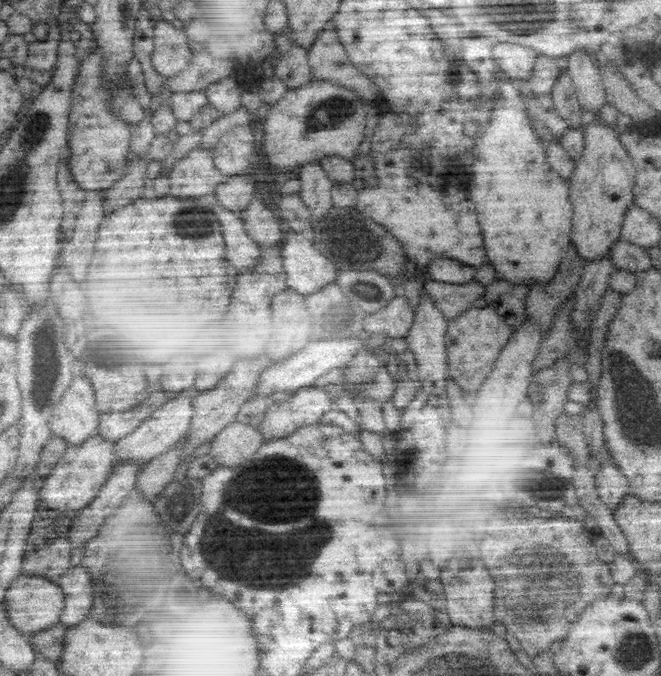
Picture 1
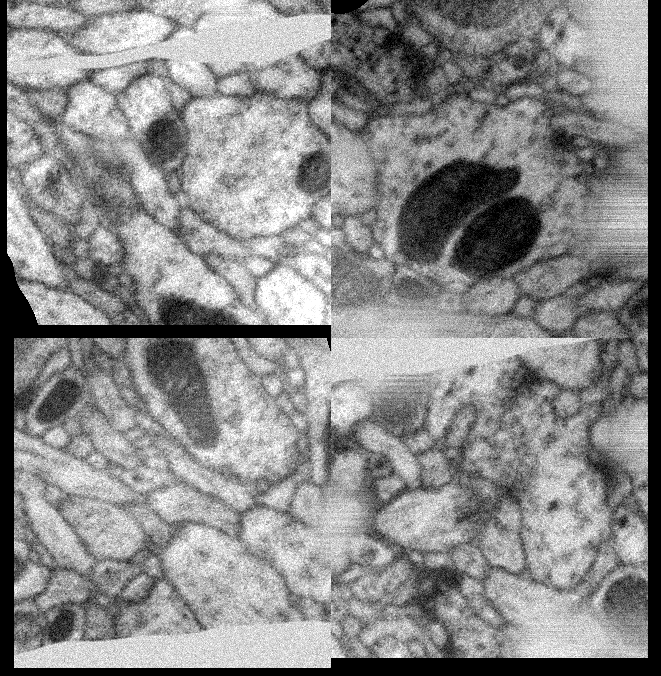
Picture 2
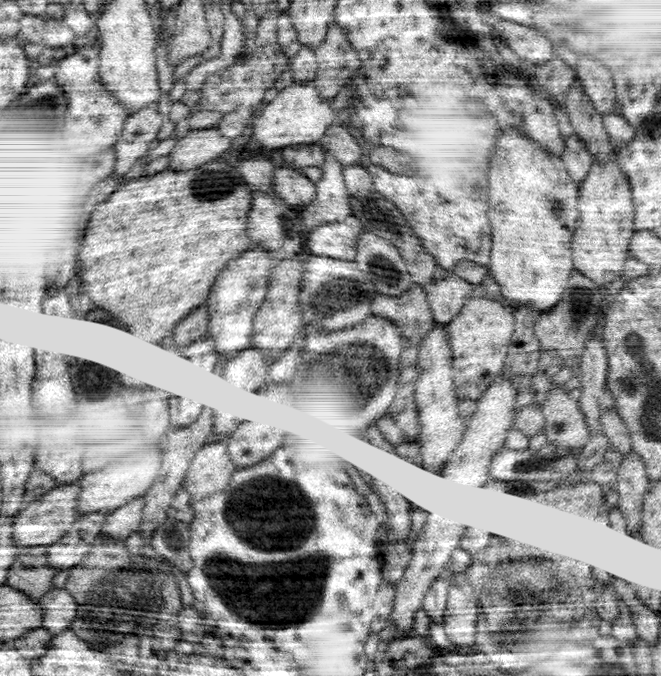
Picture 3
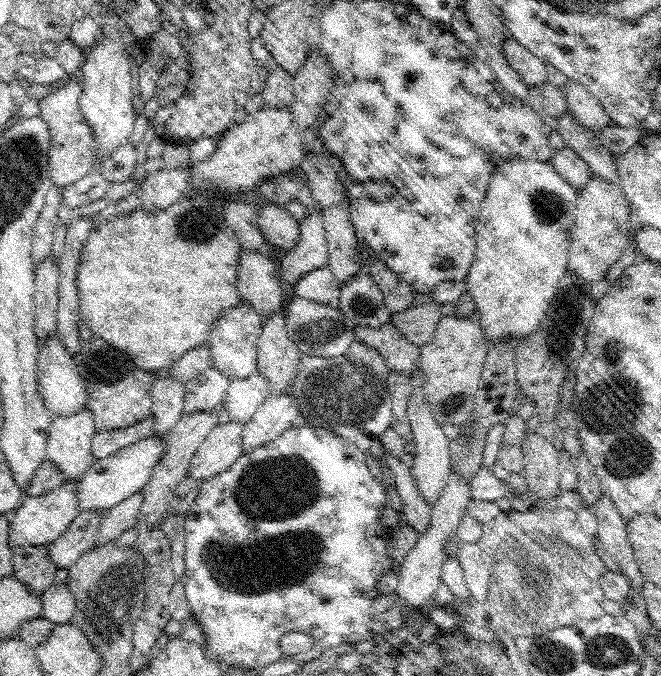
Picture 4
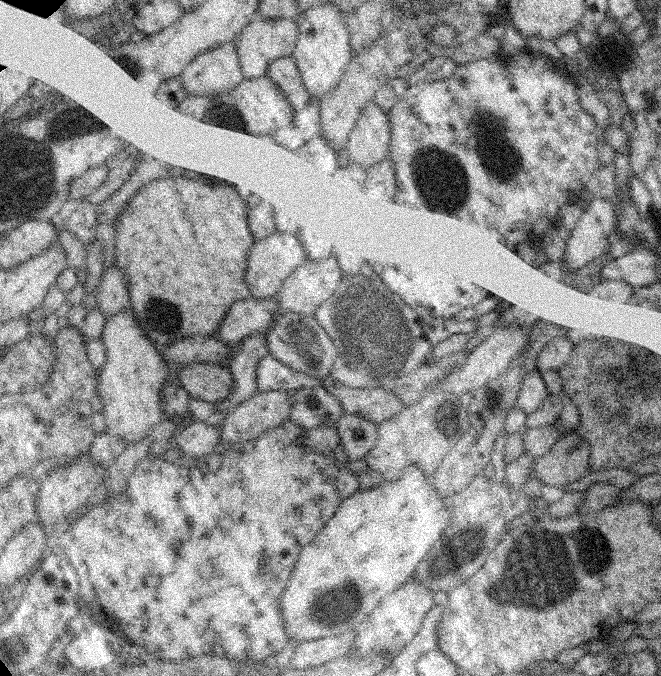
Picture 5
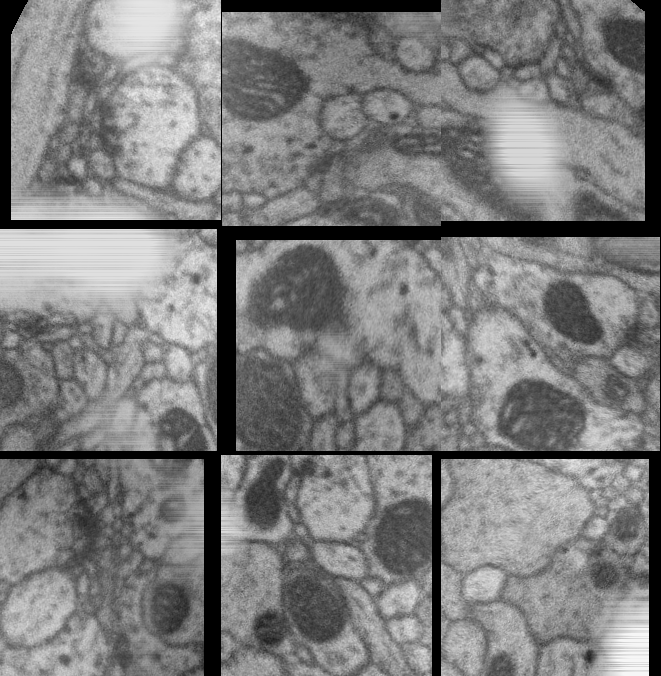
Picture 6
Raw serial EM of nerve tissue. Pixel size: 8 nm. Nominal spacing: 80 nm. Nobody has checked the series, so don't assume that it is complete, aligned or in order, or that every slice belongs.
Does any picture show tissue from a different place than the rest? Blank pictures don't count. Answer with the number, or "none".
6

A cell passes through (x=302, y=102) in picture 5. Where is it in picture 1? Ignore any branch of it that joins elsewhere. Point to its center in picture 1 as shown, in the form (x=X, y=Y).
(x=118, y=426)

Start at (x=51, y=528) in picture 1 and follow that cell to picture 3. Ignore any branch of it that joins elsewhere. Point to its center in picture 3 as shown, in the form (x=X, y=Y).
(x=31, y=574)

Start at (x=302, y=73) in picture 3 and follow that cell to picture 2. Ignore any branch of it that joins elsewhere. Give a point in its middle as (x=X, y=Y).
(x=469, y=560)

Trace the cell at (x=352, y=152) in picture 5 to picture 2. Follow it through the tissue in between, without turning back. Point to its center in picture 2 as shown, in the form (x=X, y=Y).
(x=491, y=295)

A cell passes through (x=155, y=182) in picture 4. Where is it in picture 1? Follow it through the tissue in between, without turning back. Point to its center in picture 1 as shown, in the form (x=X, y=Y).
(x=194, y=176)

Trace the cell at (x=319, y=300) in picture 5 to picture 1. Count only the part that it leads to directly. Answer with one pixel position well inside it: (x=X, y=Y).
(x=292, y=324)

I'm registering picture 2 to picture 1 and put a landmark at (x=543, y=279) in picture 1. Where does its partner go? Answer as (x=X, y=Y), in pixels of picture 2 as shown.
(x=205, y=535)

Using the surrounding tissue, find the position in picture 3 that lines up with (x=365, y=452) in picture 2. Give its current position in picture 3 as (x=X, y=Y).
(x=312, y=188)

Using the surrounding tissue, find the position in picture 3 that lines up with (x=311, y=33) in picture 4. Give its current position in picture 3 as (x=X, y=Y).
(x=327, y=23)

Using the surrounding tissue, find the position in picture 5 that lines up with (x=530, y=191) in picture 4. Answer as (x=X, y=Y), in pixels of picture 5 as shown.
(x=308, y=612)

